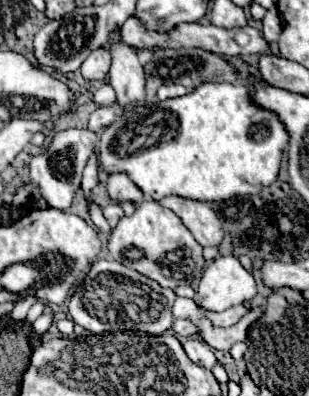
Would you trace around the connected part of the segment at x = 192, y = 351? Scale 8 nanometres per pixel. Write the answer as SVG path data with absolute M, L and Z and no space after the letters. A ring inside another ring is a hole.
M184 338L182 346L184 346L188 358L192 362L204 366L204 368L212 368L218 362L214 352L212 352L212 348L204 340L200 340L200 338Z

